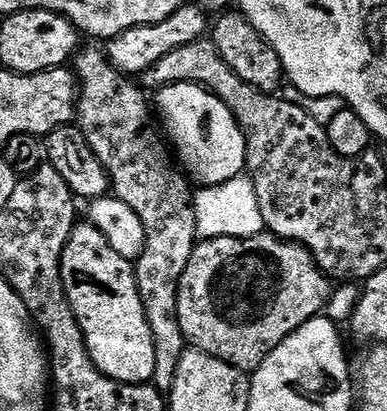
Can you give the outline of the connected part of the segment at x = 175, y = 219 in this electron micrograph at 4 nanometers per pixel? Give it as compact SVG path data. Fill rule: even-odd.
M83 48L72 61L72 69L80 86L76 125L81 129L84 139L88 139L88 147L92 147L92 151L96 151L96 159L100 159L104 171L110 176L113 196L128 203L128 207L132 207L132 211L136 211L136 215L140 215L140 223L144 223L146 242L144 243L144 251L136 262L138 290L140 291L140 299L144 303L148 327L152 331L152 339L156 347L156 371L152 384L154 388L166 395L169 394L172 383L176 383L180 355L188 347L186 337L180 331L178 284L188 267L188 259L192 259L194 246L199 240L196 211L194 210L196 193L185 172L176 164L171 146L164 140L163 134L156 124L151 102L150 105L146 102L145 95L147 96L147 94L144 92L143 86L138 83L133 85L130 82L133 80L127 74L112 67L110 58L101 48L85 49Z

